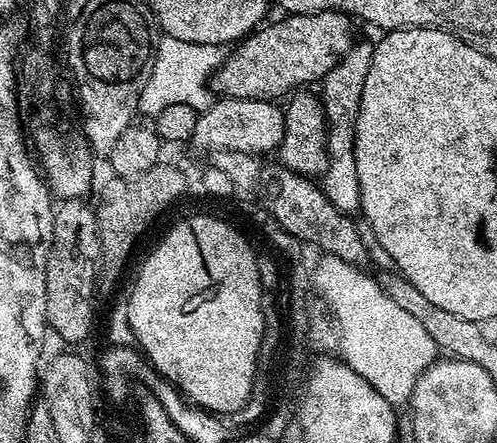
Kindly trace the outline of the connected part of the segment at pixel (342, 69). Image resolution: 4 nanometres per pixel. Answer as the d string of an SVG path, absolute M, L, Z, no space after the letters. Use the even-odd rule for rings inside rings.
M358 40L343 55L343 59L320 82L319 96L325 108L325 121L329 124L328 151L329 162L323 175L323 188L327 199L334 207L346 215L353 215L361 208L361 184L359 170L355 167L355 131L357 116L363 99L363 83L367 83L367 71L371 71L373 45Z

